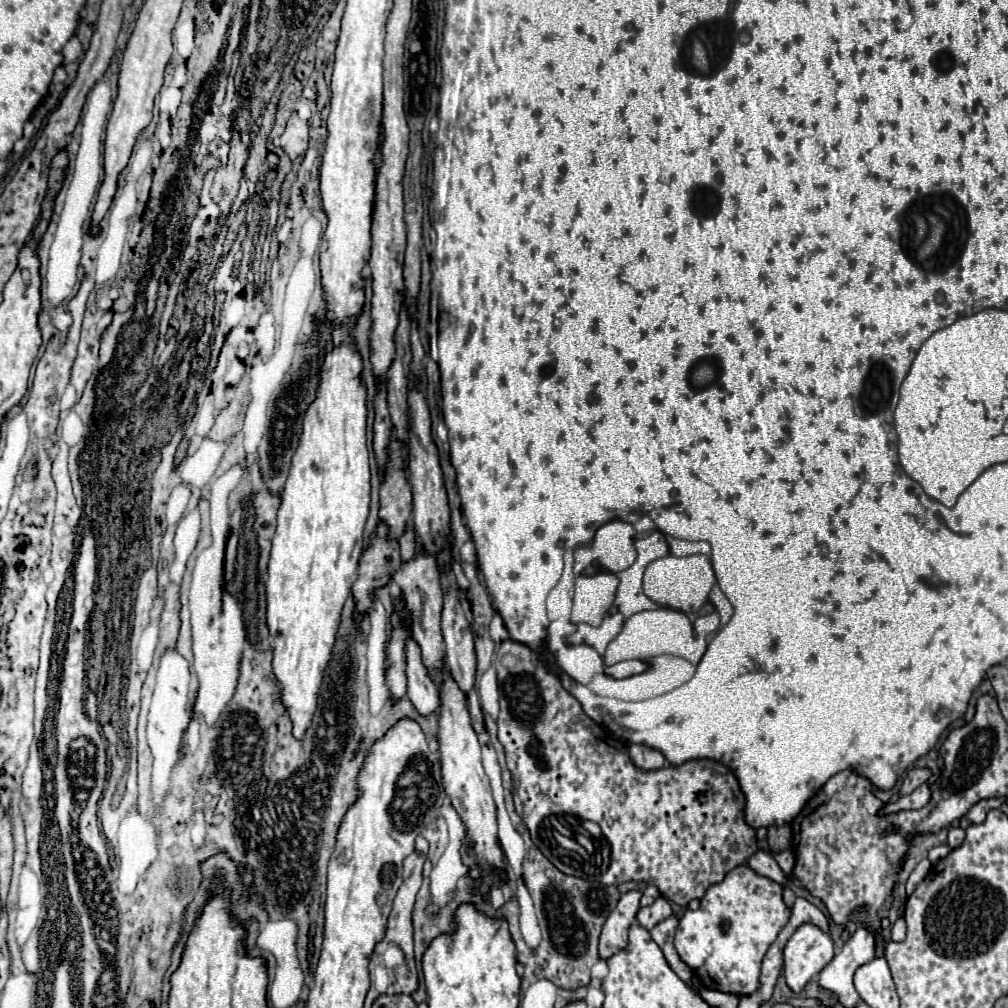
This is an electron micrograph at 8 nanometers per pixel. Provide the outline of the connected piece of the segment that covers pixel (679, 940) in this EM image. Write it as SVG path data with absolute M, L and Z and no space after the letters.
M741 865L729 871L721 883L715 883L707 889L707 893L701 897L701 907L697 911L685 911L675 931L675 949L681 961L691 971L695 971L695 977L703 987L733 993L737 997L751 995L759 989L761 961L769 945L777 939L779 931L787 923L789 915L791 911L787 911L787 905L781 899L781 885L767 877L755 875L755 871L751 871L747 865Z

